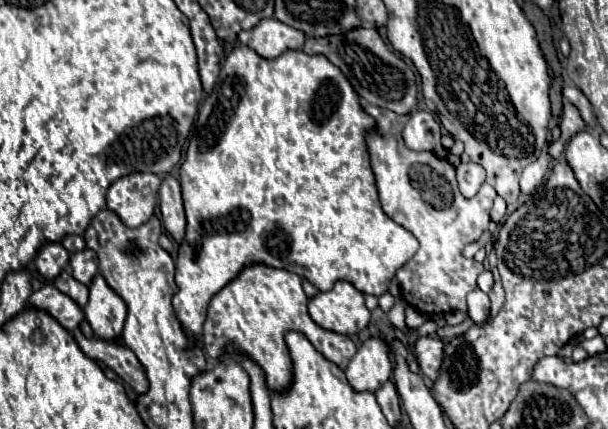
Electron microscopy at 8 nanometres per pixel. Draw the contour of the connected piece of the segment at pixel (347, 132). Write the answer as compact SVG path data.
M236 45L232 49L232 53L228 55L228 59L222 65L220 77L218 77L212 93L208 93L204 97L204 101L198 109L194 133L188 141L188 151L180 165L180 187L182 187L184 211L186 211L186 235L184 235L182 243L178 245L178 257L176 257L178 293L174 295L172 303L178 313L178 319L184 325L184 331L190 337L194 337L194 339L200 337L210 299L220 289L224 289L230 281L234 281L238 277L238 273L248 265L264 263L274 269L292 271L296 275L300 275L302 279L310 281L318 291L332 289L336 281L350 281L364 295L382 297L384 293L388 293L388 285L390 285L392 277L416 253L418 241L402 225L394 223L380 207L376 181L374 181L374 173L370 167L370 157L368 157L366 141L364 141L366 131L372 127L374 127L374 119L360 109L358 95L354 93L352 85L342 75L342 71L336 65L332 65L326 57L306 55L304 51L286 51L280 57L268 61L268 59L262 59L258 53L254 53L248 47Z

